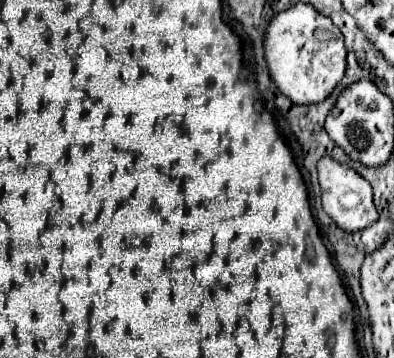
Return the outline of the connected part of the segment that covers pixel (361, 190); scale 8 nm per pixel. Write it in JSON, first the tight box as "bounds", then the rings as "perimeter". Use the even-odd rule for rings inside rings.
{"bounds":[318,155,378,233],"perimeter":[[[324,155],[318,161],[318,179],[320,179],[320,187],[322,187],[322,207],[338,223],[338,227],[354,233],[354,231],[360,231],[360,229],[372,225],[378,219],[376,207],[372,203],[370,183],[364,177],[360,177],[350,165],[340,163],[330,155]]]}

